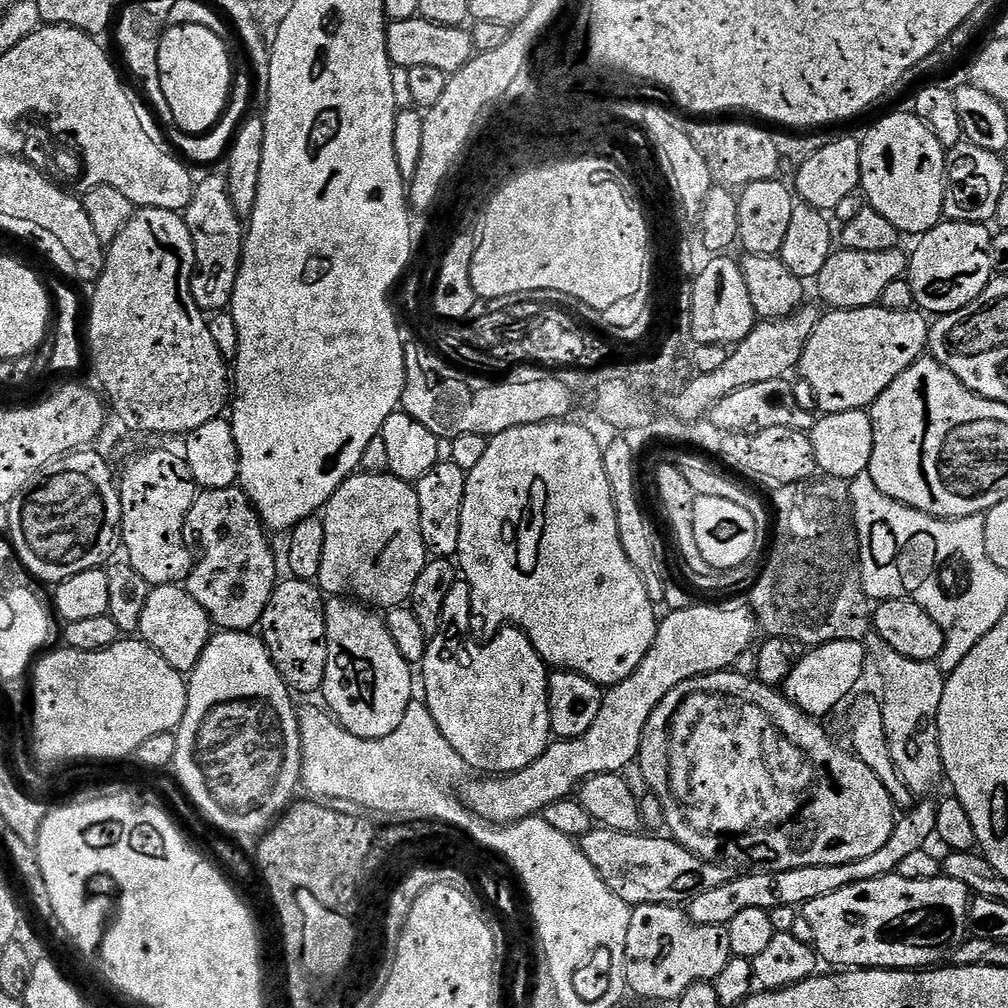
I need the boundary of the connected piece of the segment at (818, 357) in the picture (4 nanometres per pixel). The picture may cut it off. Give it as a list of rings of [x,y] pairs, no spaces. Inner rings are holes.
[[[873,306],[825,311],[814,334],[810,334],[810,342],[806,342],[806,350],[800,359],[799,375],[804,375],[805,382],[812,387],[812,392],[820,403],[821,413],[871,409],[873,402],[887,390],[890,382],[894,382],[898,374],[905,372],[915,360],[925,355],[929,327],[929,317],[920,310],[899,312],[886,310],[883,306]]]

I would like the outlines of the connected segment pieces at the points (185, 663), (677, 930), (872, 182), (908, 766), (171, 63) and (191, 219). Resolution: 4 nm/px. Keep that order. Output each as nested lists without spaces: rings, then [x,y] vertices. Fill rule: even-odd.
[[[179,584],[155,585],[146,598],[146,607],[142,614],[142,622],[138,633],[139,639],[149,644],[174,670],[188,674],[202,658],[202,650],[206,650],[210,637],[213,635],[214,625],[208,619],[208,612],[194,602],[192,595],[188,593],[187,587]]]
[[[637,904],[632,908],[630,930],[626,930],[624,955],[624,987],[629,993],[644,1000],[670,1000],[676,1002],[684,991],[695,983],[713,982],[733,958],[727,927],[719,924],[698,925],[684,910],[664,910],[659,916],[657,905]]]
[[[911,111],[884,116],[860,140],[860,188],[867,207],[894,222],[901,234],[919,238],[941,223],[944,214],[946,149]]]
[[[885,647],[879,651],[877,656],[875,653],[874,664],[884,675],[882,703],[890,754],[894,754],[894,762],[913,797],[931,797],[928,795],[945,779],[936,721],[938,706],[942,706],[945,673],[941,672],[939,663],[902,658],[902,654]]]
[[[169,26],[158,46],[158,74],[162,78],[162,94],[166,94],[166,104],[172,104],[170,112],[176,112],[176,120],[184,128],[208,128],[224,104],[224,92],[228,92],[228,67],[234,63],[234,56],[228,53],[225,37],[206,30],[206,26]]]
[[[220,175],[208,176],[201,183],[199,181],[193,187],[184,217],[194,242],[196,269],[191,284],[194,300],[206,314],[225,311],[232,302],[245,237],[242,218],[230,201],[227,179]]]

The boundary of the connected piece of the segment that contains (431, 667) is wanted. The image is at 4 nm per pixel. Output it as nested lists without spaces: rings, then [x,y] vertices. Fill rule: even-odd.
[[[457,579],[455,586],[442,606],[442,622],[438,634],[428,641],[424,655],[424,693],[422,699],[428,705],[442,738],[458,750],[469,769],[477,768],[480,774],[511,774],[530,766],[548,749],[552,727],[548,709],[549,669],[544,659],[534,650],[530,638],[518,628],[505,626],[491,637],[489,644],[479,648],[470,635],[472,622],[472,591],[468,581]]]

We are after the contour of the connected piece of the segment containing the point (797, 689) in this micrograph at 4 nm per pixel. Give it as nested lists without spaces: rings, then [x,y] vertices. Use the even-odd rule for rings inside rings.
[[[835,640],[805,651],[808,653],[797,659],[783,682],[784,697],[808,716],[824,718],[827,712],[834,711],[844,699],[847,701],[857,691],[856,683],[863,678],[864,667],[870,664],[870,652],[868,656],[864,646],[864,640]]]

